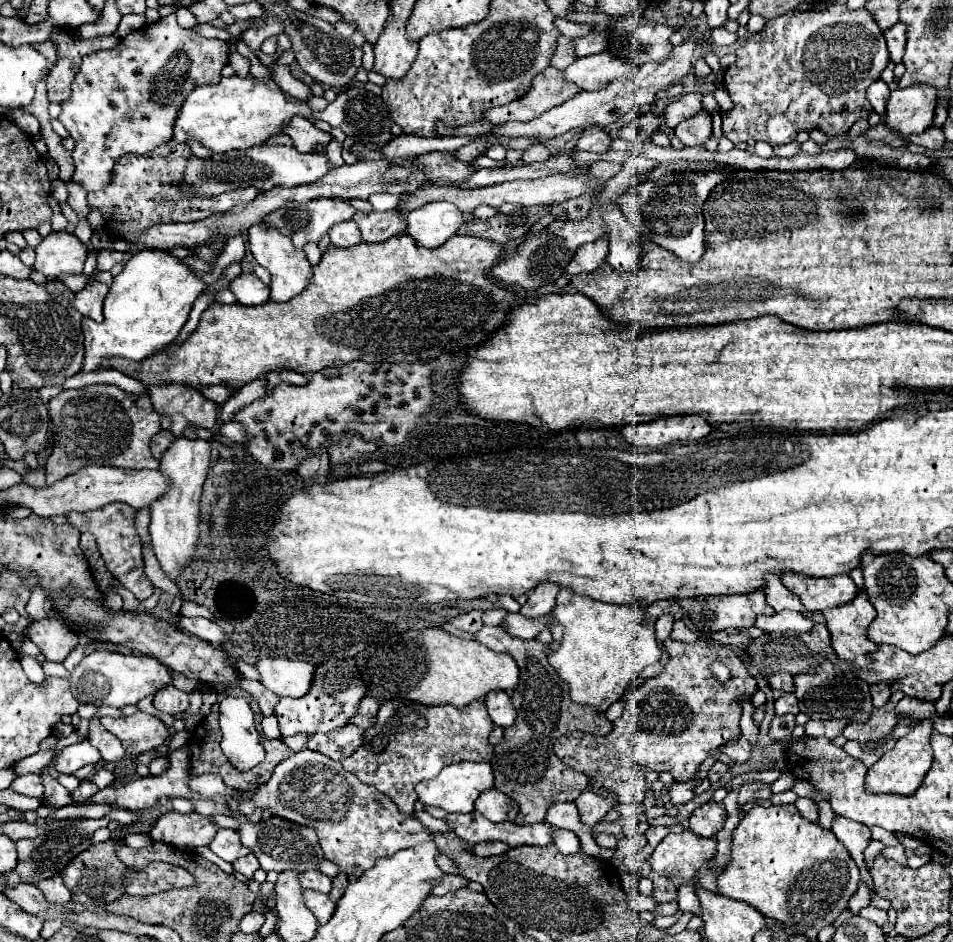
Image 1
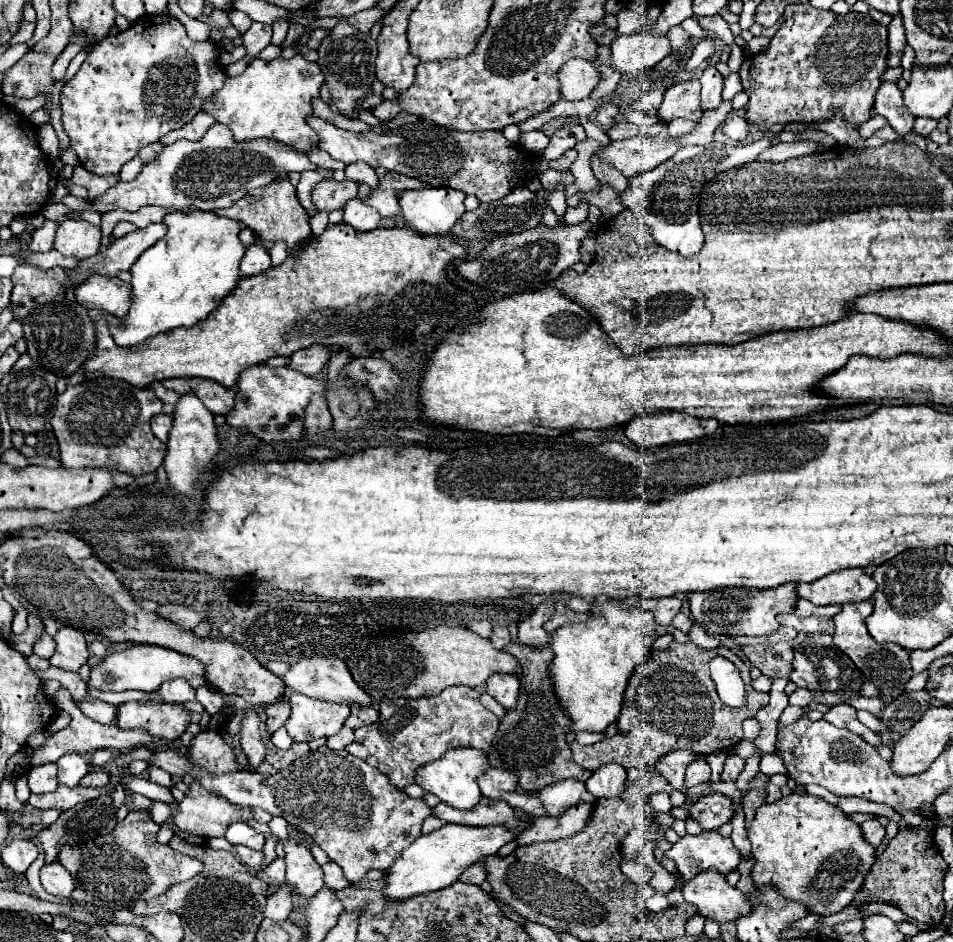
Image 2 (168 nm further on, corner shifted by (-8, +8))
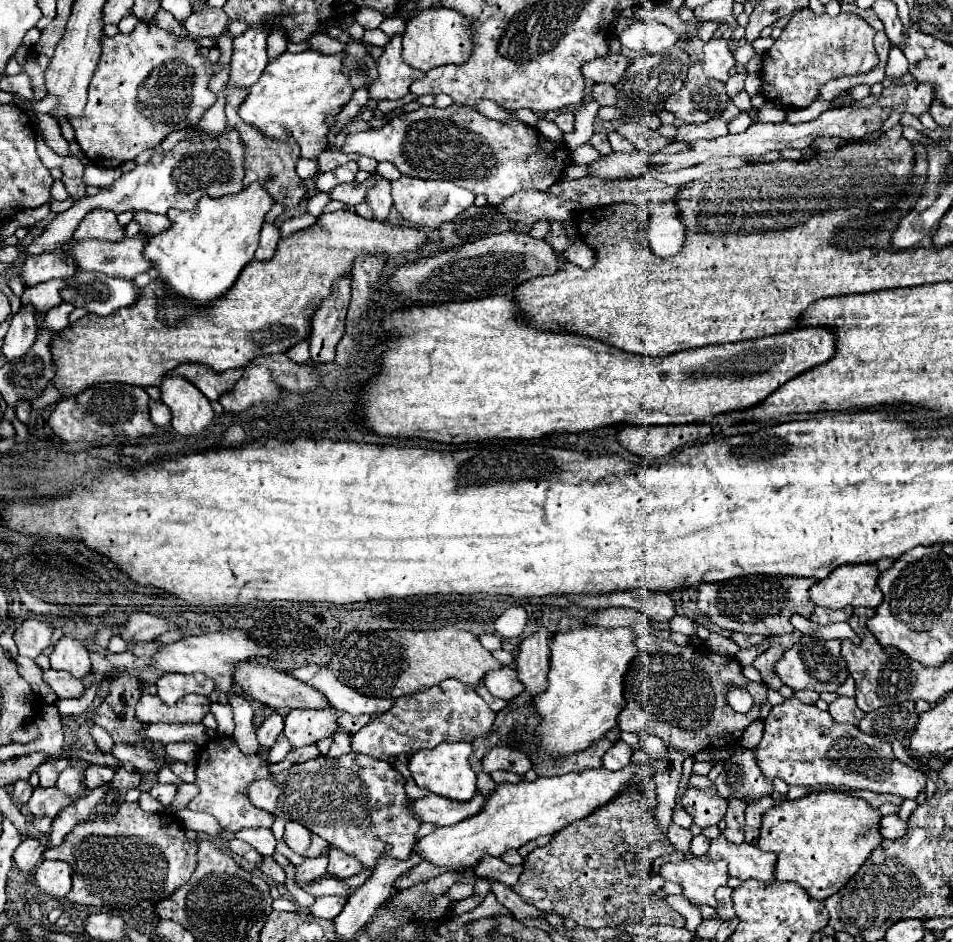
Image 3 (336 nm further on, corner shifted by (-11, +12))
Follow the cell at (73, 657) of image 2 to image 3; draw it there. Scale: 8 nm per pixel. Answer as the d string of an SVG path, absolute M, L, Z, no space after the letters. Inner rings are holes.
M61 637L49 659L51 659L51 669L67 671L77 679L85 677L91 671L91 659L87 649L71 637Z

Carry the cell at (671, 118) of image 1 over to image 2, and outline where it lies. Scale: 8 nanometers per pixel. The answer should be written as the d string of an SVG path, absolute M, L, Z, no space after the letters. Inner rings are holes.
M688 79L688 81L672 85L672 89L666 89L664 101L658 109L658 117L662 121L672 121L672 119L678 119L678 117L698 121L702 117L700 81Z

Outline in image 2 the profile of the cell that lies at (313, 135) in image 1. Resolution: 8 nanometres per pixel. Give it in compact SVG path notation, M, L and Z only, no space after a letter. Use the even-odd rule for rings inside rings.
M314 115L308 117L308 125L318 133L318 147L328 151L332 159L342 163L358 163L364 161L372 169L384 167L386 171L396 171L408 177L416 177L440 187L456 187L464 193L476 195L480 201L496 201L510 193L510 175L518 173L518 177L530 177L534 155L524 149L516 149L510 145L502 131L472 131L460 133L450 131L430 121L416 121L414 125L406 125L404 129L390 133L352 133L338 129L336 125L318 119Z

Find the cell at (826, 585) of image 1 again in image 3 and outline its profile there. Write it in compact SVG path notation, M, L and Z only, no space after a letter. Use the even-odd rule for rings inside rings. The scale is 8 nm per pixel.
M861 563L861 565L843 565L839 569L835 569L833 573L829 573L827 579L817 581L811 587L811 599L815 601L815 605L823 605L821 601L827 601L827 609L845 609L845 607L879 607L883 601L883 593L877 587L877 579L879 579L879 569L875 563Z

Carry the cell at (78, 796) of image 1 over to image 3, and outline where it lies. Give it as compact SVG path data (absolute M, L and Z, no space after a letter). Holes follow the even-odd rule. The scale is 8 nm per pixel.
M89 765L85 769L85 787L87 789L95 789L103 783L109 783L113 779L113 773L115 769L111 767L105 767L105 765Z

